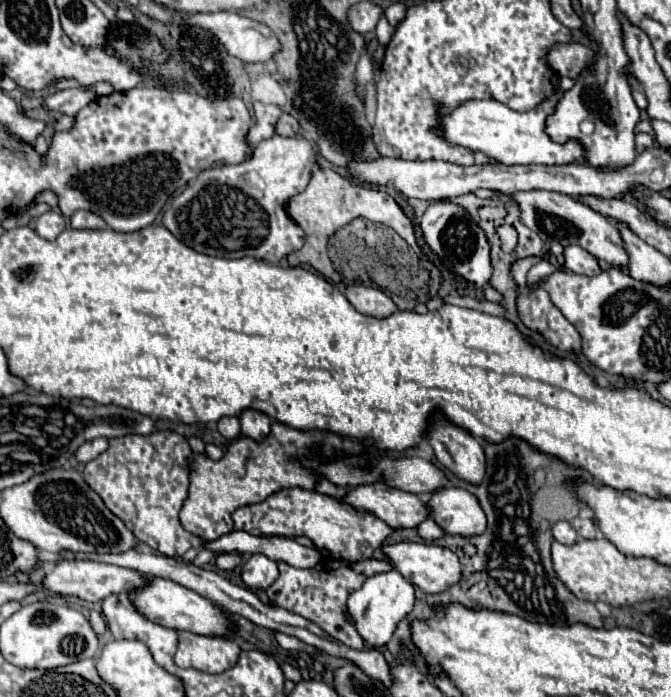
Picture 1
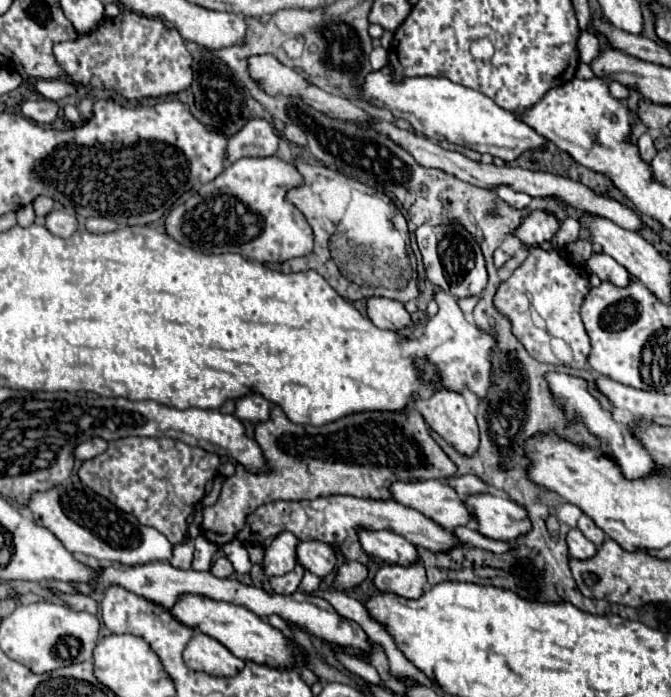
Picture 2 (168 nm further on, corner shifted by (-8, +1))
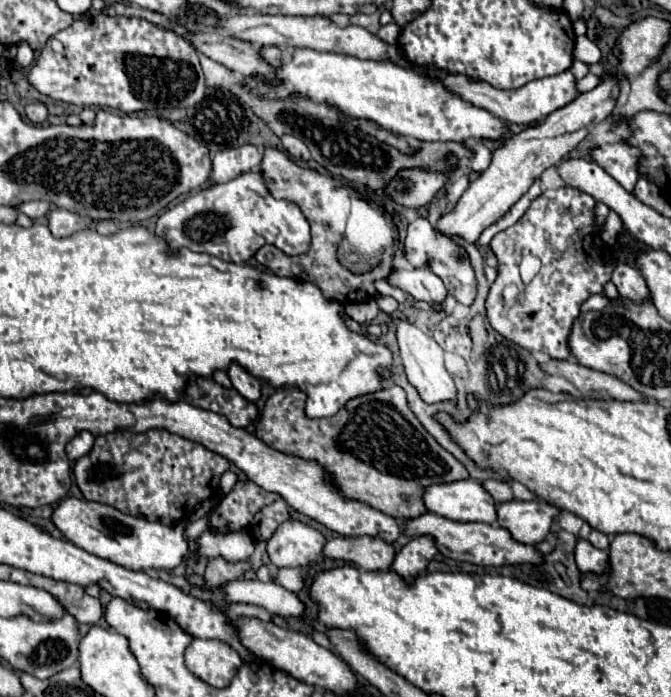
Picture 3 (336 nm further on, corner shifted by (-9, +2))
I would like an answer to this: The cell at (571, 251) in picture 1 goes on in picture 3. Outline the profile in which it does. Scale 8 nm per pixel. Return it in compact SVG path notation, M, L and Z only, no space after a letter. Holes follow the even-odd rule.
M616 263L612 271L612 283L618 293L628 299L648 299L648 287L644 277L628 263Z

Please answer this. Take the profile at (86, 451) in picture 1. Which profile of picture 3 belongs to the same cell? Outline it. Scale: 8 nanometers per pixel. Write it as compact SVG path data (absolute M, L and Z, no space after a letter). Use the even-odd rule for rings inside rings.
M80 431L80 435L76 435L76 437L68 443L66 455L68 455L72 461L76 461L76 459L88 455L92 447L94 447L94 435L88 433L88 431Z

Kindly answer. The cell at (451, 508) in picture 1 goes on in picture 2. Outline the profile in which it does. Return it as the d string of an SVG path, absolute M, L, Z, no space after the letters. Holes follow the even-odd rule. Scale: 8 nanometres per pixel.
M477 494L469 496L465 504L477 516L481 534L487 538L511 542L531 530L531 520L527 516L527 510L511 500L493 494Z

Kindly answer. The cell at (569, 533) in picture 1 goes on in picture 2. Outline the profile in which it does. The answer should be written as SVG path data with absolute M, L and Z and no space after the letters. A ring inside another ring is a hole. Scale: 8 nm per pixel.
M573 528L569 530L567 534L567 544L569 544L569 554L577 560L587 560L591 556L595 556L597 552L597 546L593 542L589 542L579 528Z

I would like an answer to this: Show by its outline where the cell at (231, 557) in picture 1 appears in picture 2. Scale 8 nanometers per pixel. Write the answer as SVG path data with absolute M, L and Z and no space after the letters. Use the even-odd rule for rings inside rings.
M221 556L221 558L217 558L213 564L211 564L211 574L213 576L217 576L217 578L229 578L229 576L233 576L233 566L231 566L231 562L225 558L225 556Z

